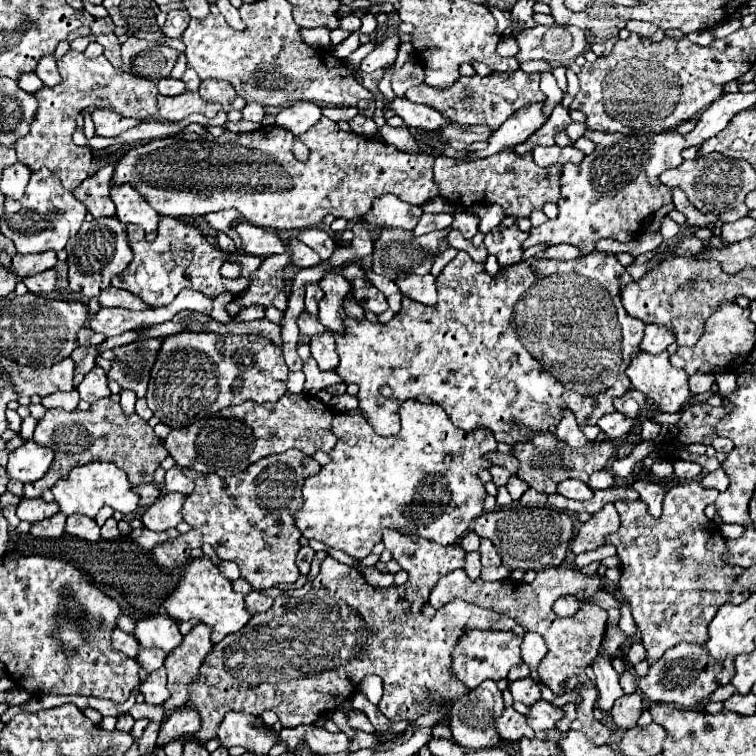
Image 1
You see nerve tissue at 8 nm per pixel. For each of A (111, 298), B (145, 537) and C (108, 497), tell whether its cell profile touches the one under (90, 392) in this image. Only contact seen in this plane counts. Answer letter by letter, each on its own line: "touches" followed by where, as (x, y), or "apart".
A: apart
B: apart
C: apart

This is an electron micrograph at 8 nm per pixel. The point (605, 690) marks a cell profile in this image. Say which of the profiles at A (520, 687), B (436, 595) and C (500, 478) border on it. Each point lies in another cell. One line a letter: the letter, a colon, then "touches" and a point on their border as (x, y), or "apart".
A: apart
B: touches (597, 692)
C: apart

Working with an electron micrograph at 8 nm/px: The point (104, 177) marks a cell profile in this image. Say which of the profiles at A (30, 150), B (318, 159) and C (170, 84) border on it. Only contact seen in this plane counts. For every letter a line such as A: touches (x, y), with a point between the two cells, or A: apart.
A: touches (80, 183)
B: touches (111, 175)
C: apart

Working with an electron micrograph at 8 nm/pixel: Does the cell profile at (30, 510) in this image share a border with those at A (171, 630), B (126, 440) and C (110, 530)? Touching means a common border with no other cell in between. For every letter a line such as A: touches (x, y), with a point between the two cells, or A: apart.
A: apart
B: touches (32, 497)
C: apart

